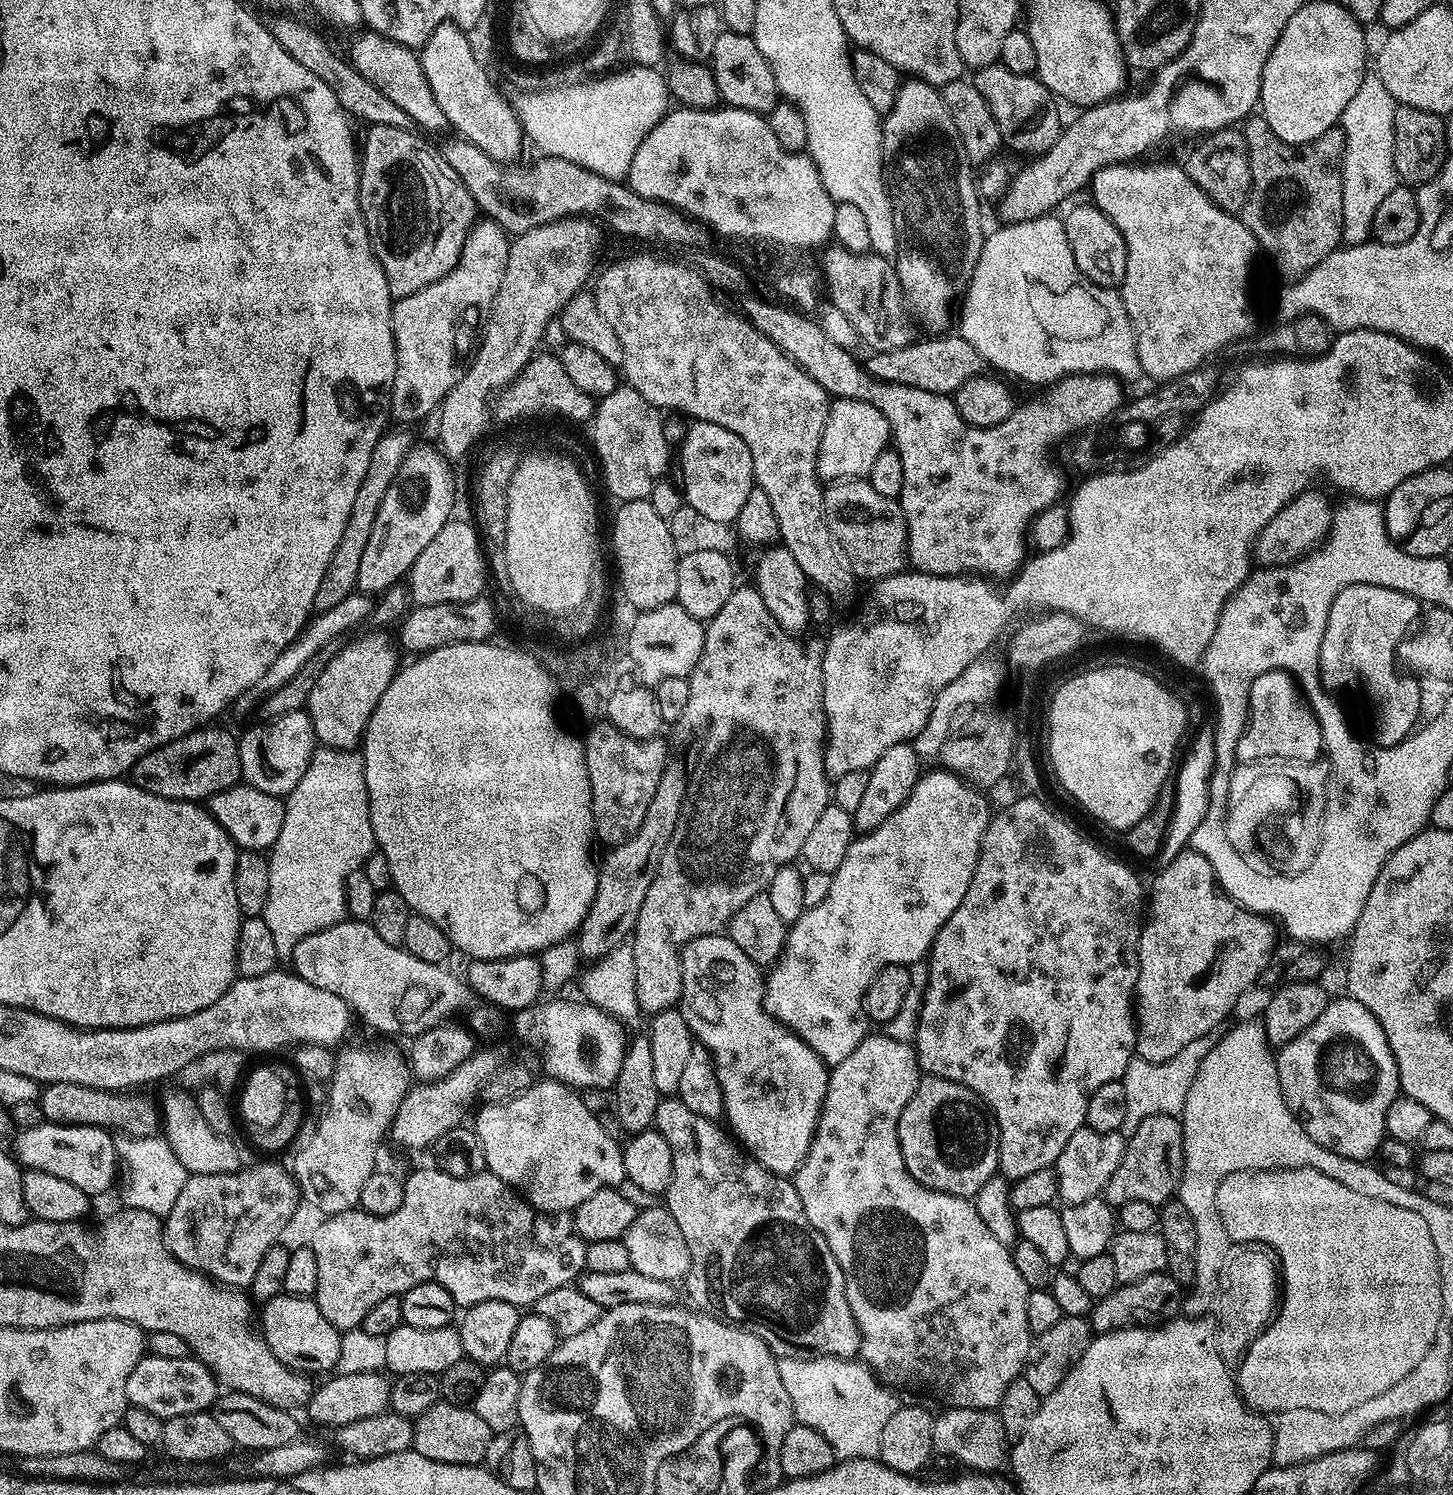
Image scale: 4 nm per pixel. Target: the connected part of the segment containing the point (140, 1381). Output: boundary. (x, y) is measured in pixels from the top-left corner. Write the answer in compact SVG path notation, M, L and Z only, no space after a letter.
M145 1354L130 1370L130 1378L126 1378L124 1391L129 1405L133 1408L150 1410L150 1414L158 1414L162 1421L178 1418L178 1414L194 1414L206 1412L215 1404L218 1385L212 1372L200 1360L195 1358L158 1358Z

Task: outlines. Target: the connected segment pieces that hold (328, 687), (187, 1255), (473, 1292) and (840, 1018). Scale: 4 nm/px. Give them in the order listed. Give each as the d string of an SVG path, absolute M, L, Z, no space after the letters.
M371 630L365 636L360 636L357 640L349 639L347 643L340 647L338 654L330 658L330 662L324 668L322 674L314 682L314 690L310 690L310 698L306 705L308 716L314 726L314 734L317 741L326 748L350 748L355 749L364 739L364 731L370 722L370 714L374 714L374 706L378 706L378 698L386 694L386 686L397 674L401 667L401 653L398 651L398 644L392 640L384 630Z
M256 1164L253 1168L241 1167L238 1172L226 1174L192 1174L182 1186L174 1206L163 1217L164 1245L178 1262L212 1277L218 1284L230 1288L247 1289L262 1266L266 1250L281 1239L284 1227L296 1212L296 1203L301 1203L300 1190L287 1167L280 1164Z
M429 1166L429 1168L420 1168L417 1172L410 1173L409 1176L405 1175L403 1182L402 1206L398 1206L398 1210L394 1210L394 1214L372 1216L363 1210L338 1212L321 1219L324 1221L317 1226L316 1233L310 1240L310 1247L314 1250L314 1258L318 1258L318 1286L314 1293L316 1305L318 1310L322 1310L322 1318L326 1318L326 1322L330 1322L330 1326L334 1326L342 1334L352 1328L359 1328L362 1318L366 1318L370 1306L382 1302L382 1298L400 1296L406 1290L431 1280L438 1286L450 1290L450 1298L454 1298L454 1302L461 1309L474 1306L478 1302L490 1302L491 1300L510 1302L517 1306L525 1306L524 1304L535 1306L538 1298L542 1298L542 1294L550 1294L550 1290L569 1287L585 1271L584 1249L586 1242L576 1232L571 1215L556 1214L551 1216L539 1212L520 1193L512 1191L508 1184L502 1182L502 1178L498 1178L493 1172L485 1170L466 1178L454 1178L454 1174L446 1174L441 1168Z
M925 771L921 775L920 781L914 786L914 790L910 790L910 798L906 798L906 802L902 802L902 806L898 806L898 810L894 810L894 814L890 814L890 818L886 818L886 822L882 822L882 826L878 826L873 832L857 835L853 839L850 850L846 850L846 858L842 858L842 866L838 866L838 870L832 873L830 894L826 894L826 898L822 898L822 902L818 902L818 906L805 908L804 913L790 925L788 941L784 944L784 953L775 964L771 965L769 972L772 973L767 973L764 981L764 1006L769 1014L787 1026L794 1035L801 1036L806 1042L806 1046L810 1046L810 1050L814 1050L814 1054L821 1056L824 1063L829 1066L834 1066L838 1062L842 1062L842 1058L854 1054L856 1047L864 1041L865 1036L869 1035L870 1021L864 1009L864 999L866 990L870 990L870 982L874 982L878 970L891 964L911 966L921 963L931 952L938 930L947 922L950 914L954 914L954 910L958 910L958 902L962 902L962 898L966 898L966 890L970 890L970 878L974 878L982 838L986 834L986 826L990 819L988 800L984 797L987 795L981 789L972 787L967 780L954 775L953 772L939 771Z

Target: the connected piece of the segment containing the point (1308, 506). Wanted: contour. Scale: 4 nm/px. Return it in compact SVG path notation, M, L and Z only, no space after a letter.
M1309 490L1295 496L1285 508L1274 514L1274 518L1270 518L1270 522L1266 522L1266 526L1262 526L1252 544L1252 558L1257 565L1281 568L1283 564L1295 564L1313 548L1319 548L1324 543L1332 531L1334 504L1316 491L1320 490Z

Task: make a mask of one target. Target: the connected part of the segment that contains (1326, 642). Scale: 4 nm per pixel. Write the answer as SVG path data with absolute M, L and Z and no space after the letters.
M1355 584L1338 590L1334 602L1330 602L1330 614L1326 618L1326 630L1322 634L1322 646L1318 650L1320 663L1320 683L1329 693L1344 692L1347 688L1361 688L1368 695L1370 703L1376 707L1376 729L1370 737L1371 743L1378 748L1398 746L1417 727L1420 716L1420 684L1415 675L1405 674L1398 667L1397 652L1400 643L1413 631L1415 622L1421 617L1421 601L1402 590L1390 590L1386 586Z

